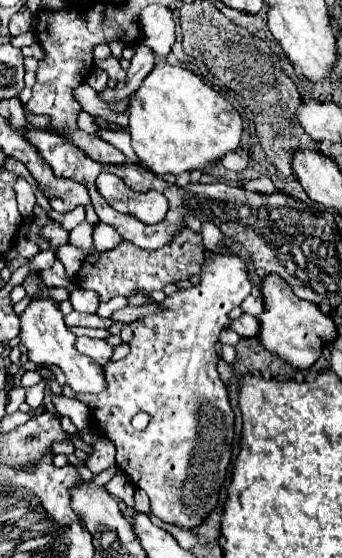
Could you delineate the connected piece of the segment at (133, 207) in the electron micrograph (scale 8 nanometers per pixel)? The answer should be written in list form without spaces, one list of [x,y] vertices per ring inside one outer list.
[[[102,172],[96,186],[104,199],[118,212],[134,215],[142,223],[158,223],[162,215],[152,215],[152,203],[166,203],[164,195],[156,191],[148,191],[144,195],[136,195],[134,191],[128,191],[124,182],[114,174]]]

